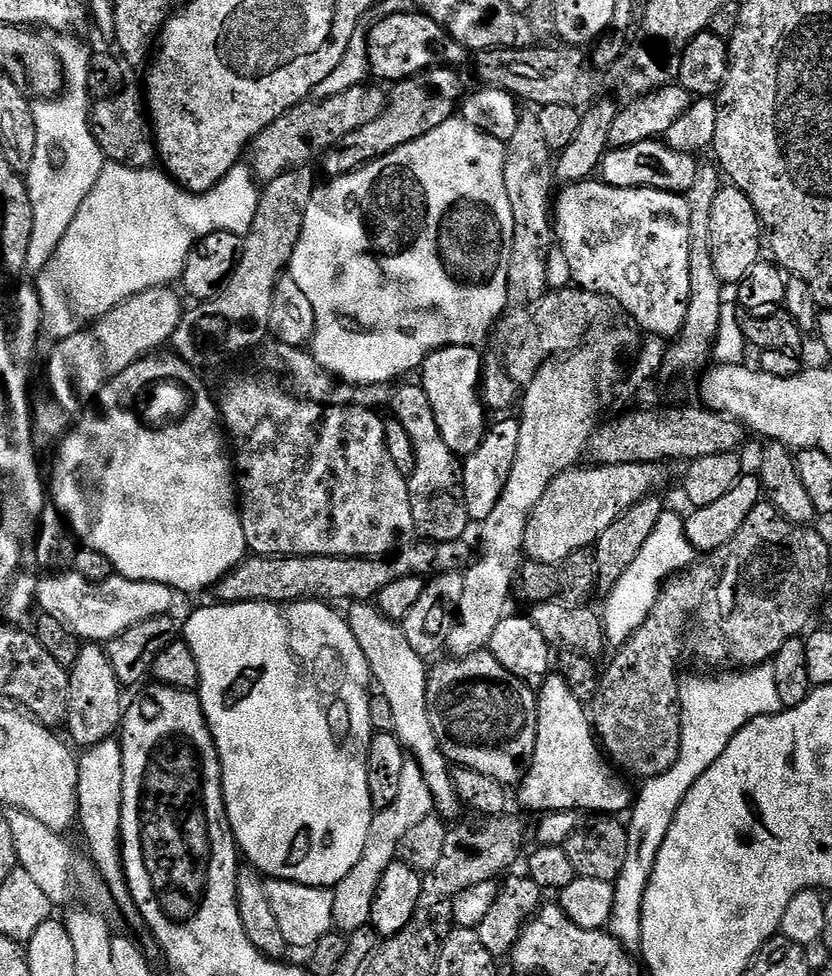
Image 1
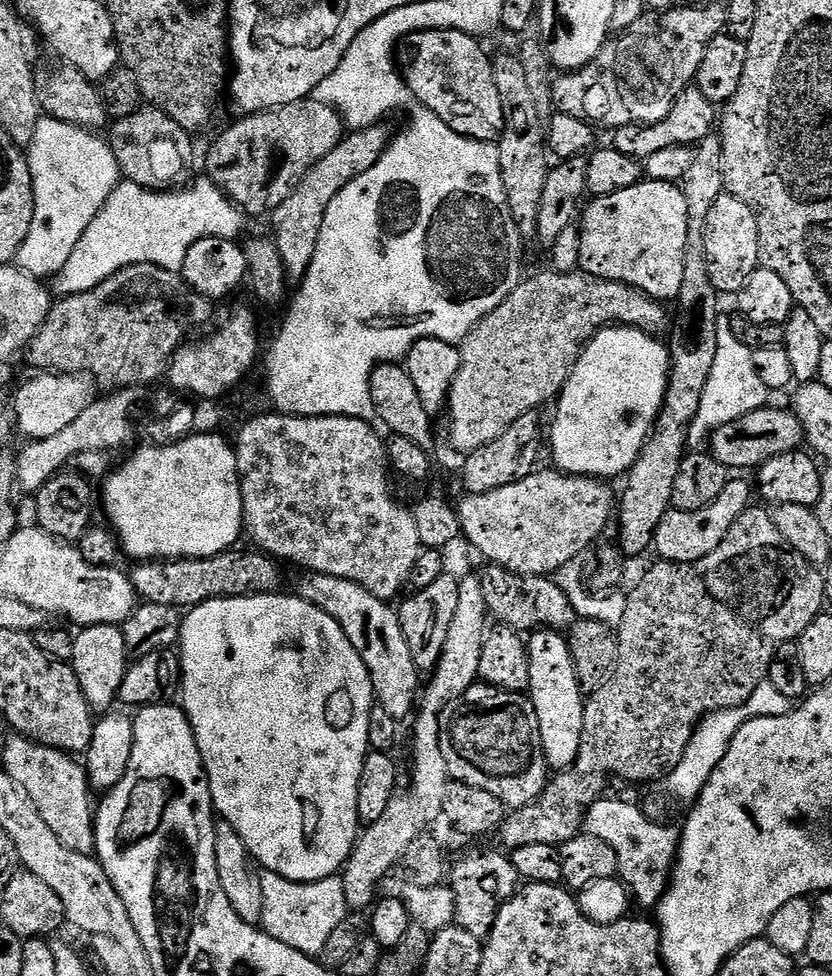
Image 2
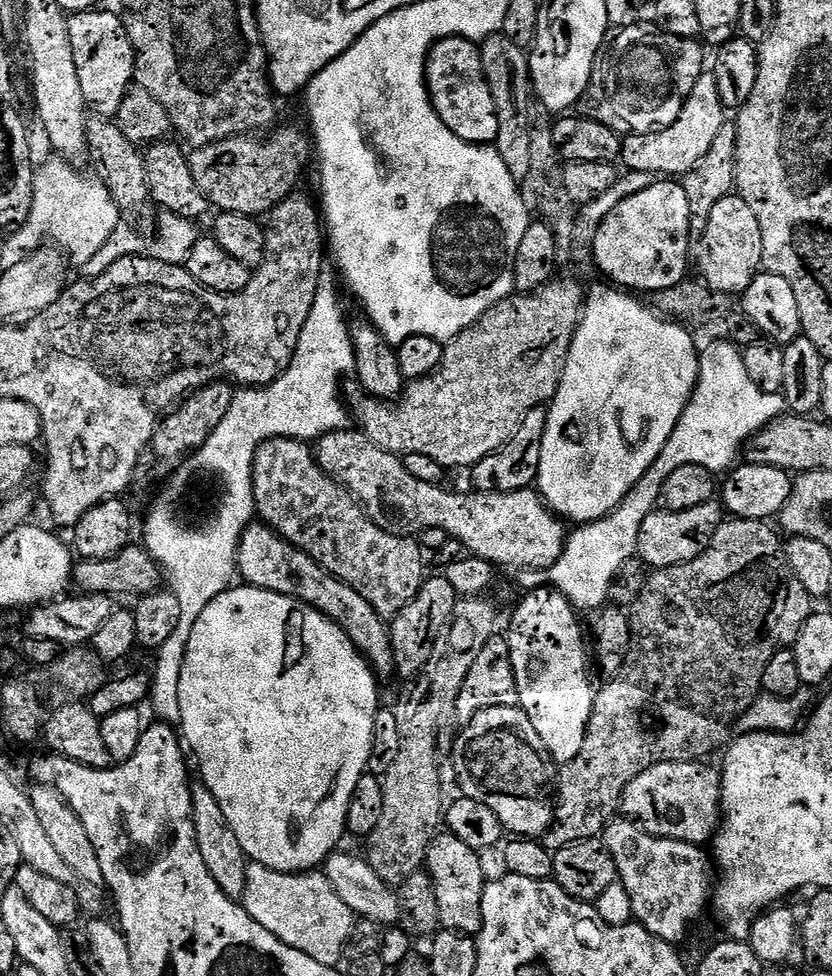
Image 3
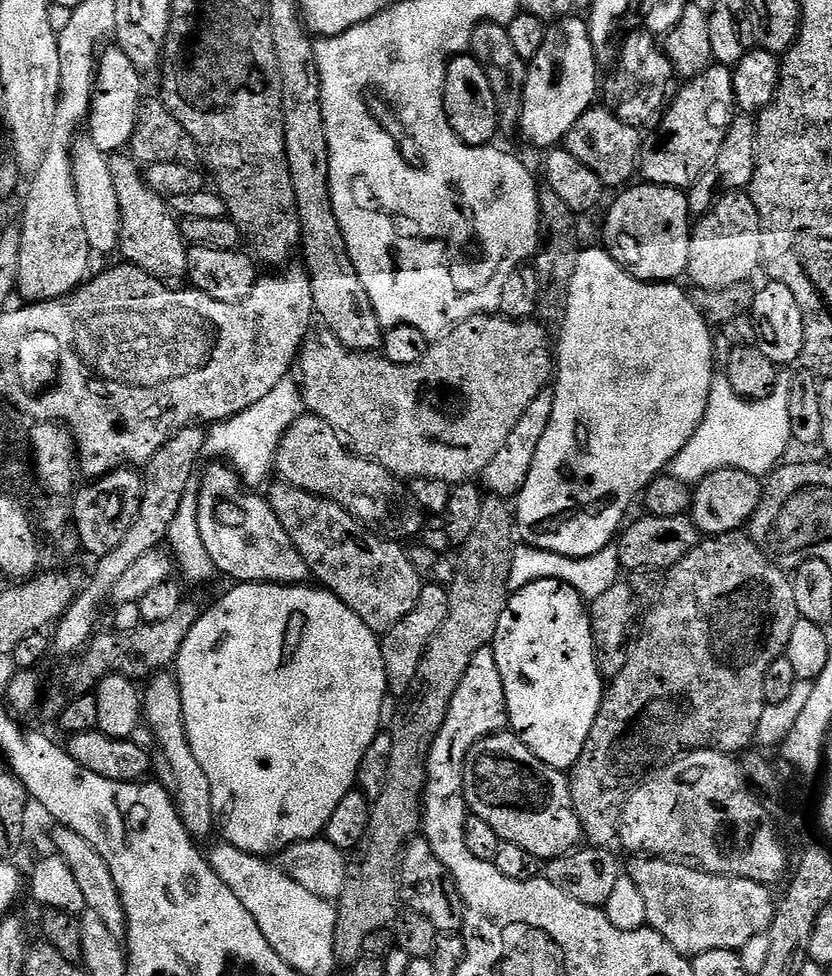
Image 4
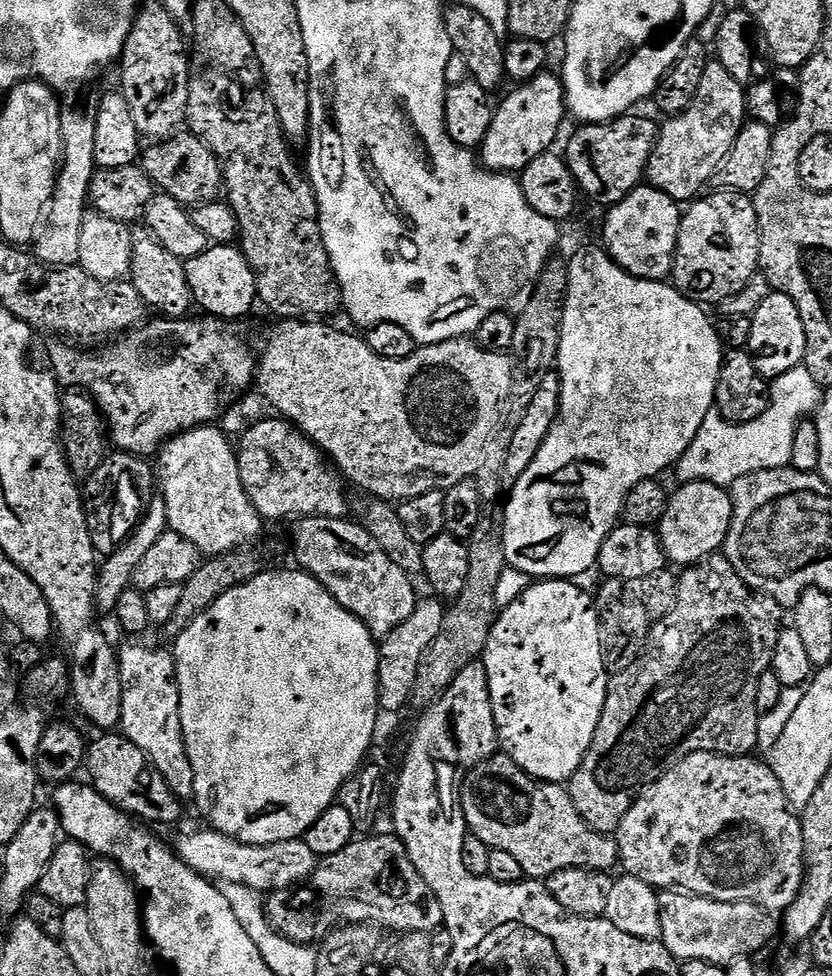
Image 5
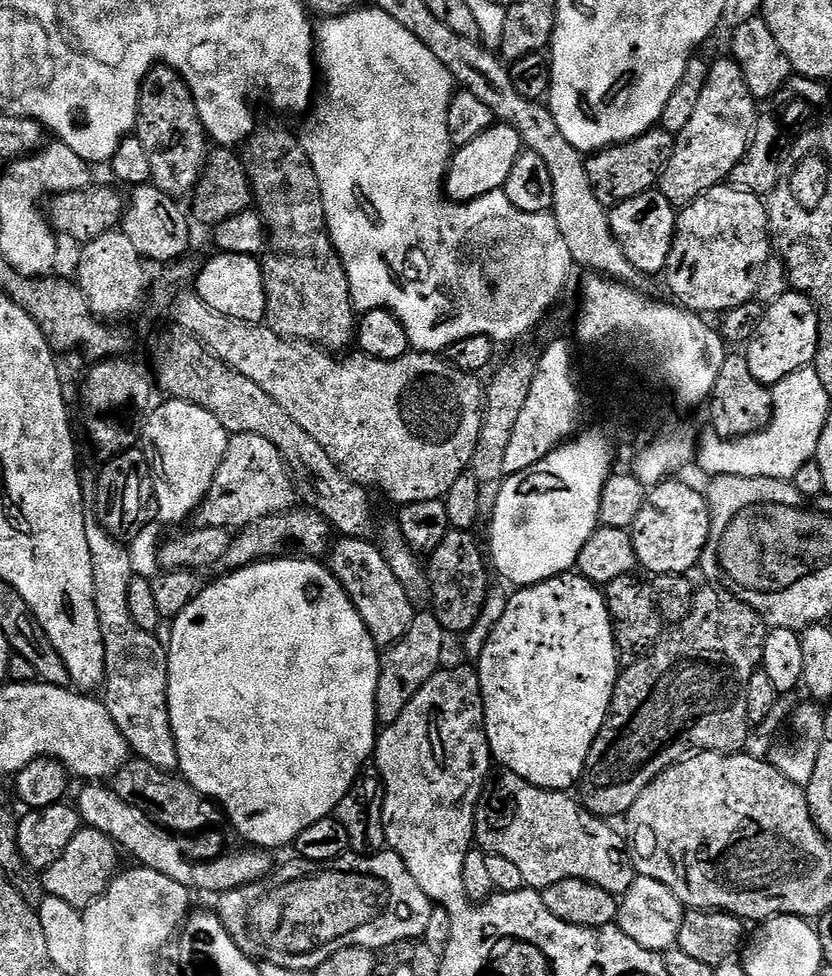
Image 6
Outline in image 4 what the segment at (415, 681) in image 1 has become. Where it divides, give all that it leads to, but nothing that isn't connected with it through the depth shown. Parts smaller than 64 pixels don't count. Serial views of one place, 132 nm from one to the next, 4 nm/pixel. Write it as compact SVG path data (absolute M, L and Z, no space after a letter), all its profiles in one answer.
M212 462L200 480L200 493L194 496L196 501L196 521L198 534L202 538L202 546L214 562L217 573L221 577L229 576L232 582L242 584L295 584L303 585L310 573L306 562L290 542L288 535L282 530L282 524L268 505L267 499L261 496L248 496L239 476L222 462Z

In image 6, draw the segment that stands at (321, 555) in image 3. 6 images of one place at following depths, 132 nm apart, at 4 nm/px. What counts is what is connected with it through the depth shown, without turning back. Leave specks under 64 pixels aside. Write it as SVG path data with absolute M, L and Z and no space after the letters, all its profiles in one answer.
M345 536L337 539L330 553L330 567L346 590L350 602L358 610L370 638L377 646L396 644L406 634L414 615L414 605L406 598L402 582L394 578L394 570L386 566L379 547L368 538Z

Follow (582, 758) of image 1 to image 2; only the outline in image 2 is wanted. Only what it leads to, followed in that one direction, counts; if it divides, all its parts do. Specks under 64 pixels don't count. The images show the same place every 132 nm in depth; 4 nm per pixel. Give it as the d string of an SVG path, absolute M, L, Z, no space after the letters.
M537 630L527 637L528 662L530 664L530 682L527 695L538 714L538 730L540 745L549 769L563 770L572 765L578 754L578 746L582 742L582 714L584 713L585 693L578 686L578 678L574 674L574 658L570 658L568 641L559 631Z

